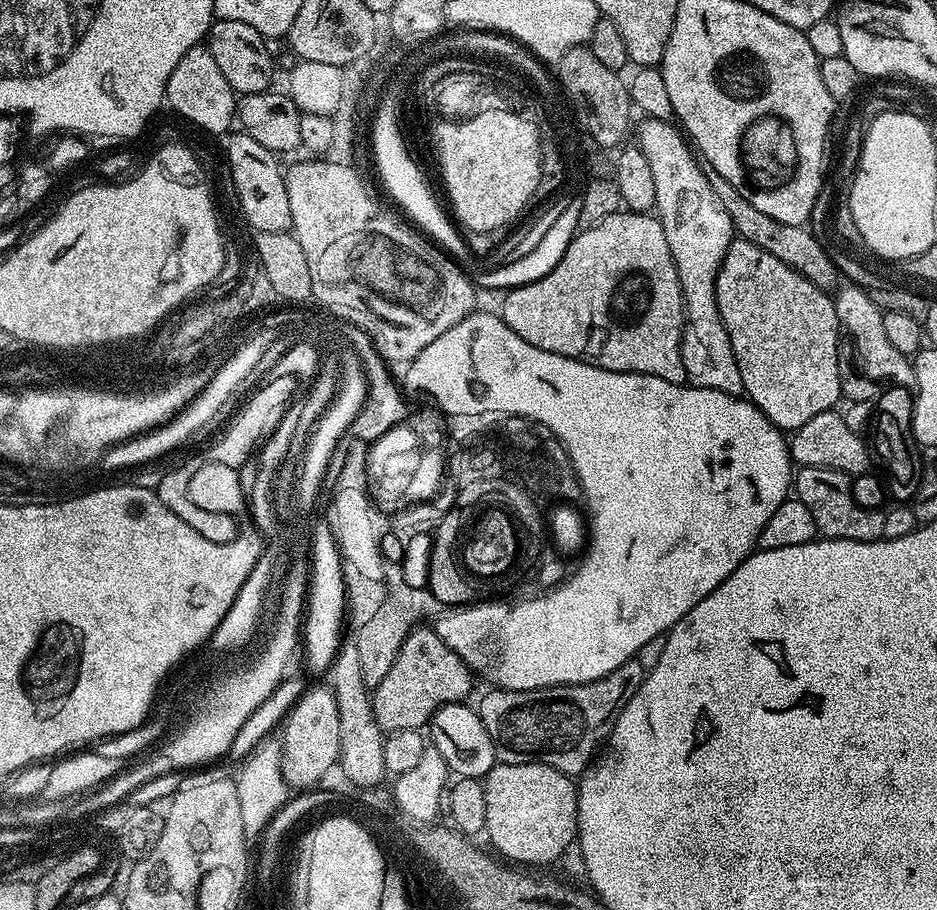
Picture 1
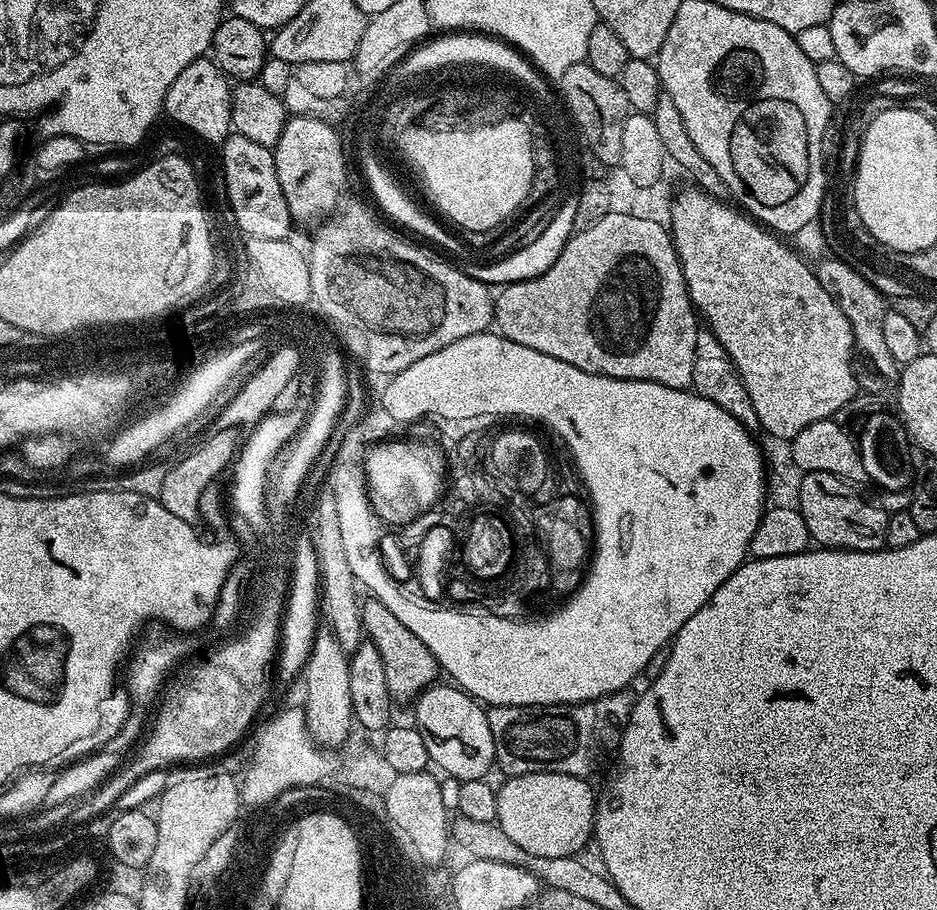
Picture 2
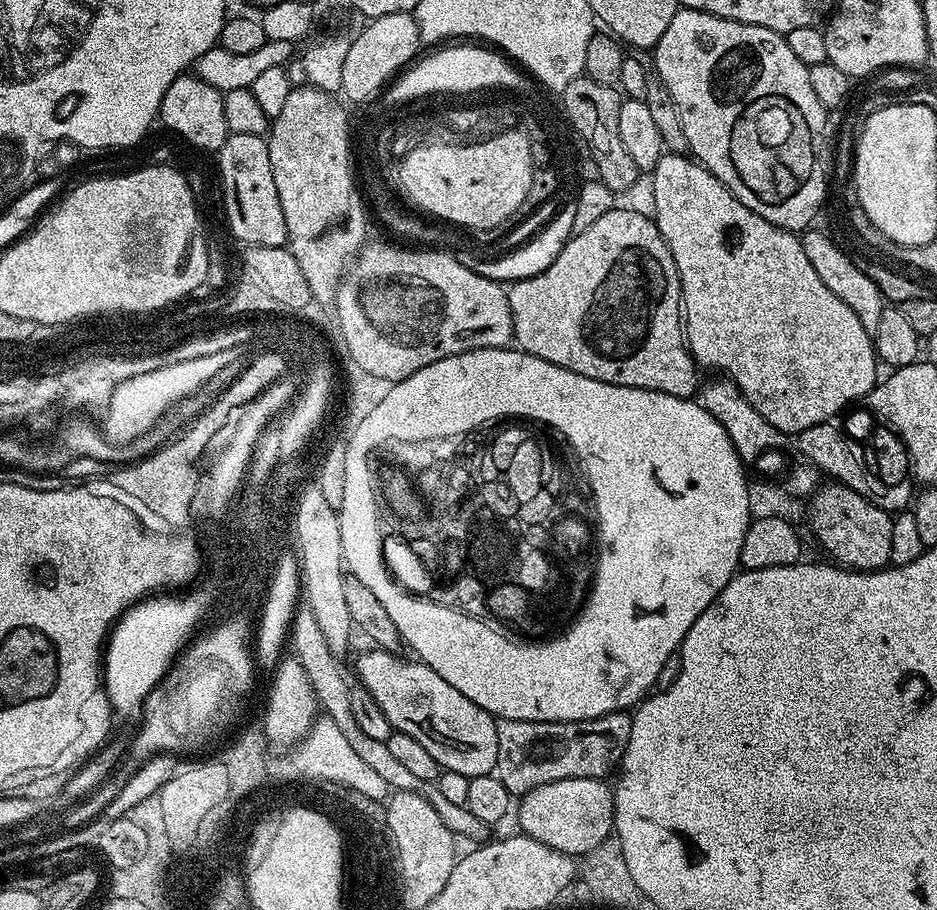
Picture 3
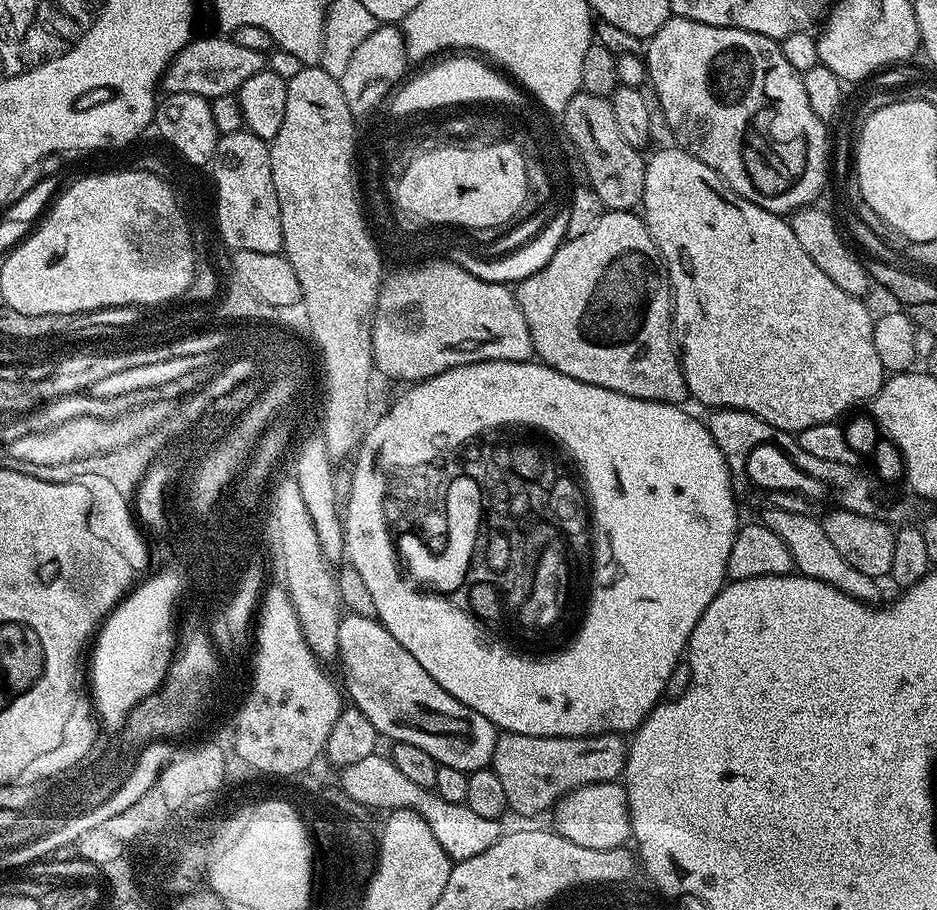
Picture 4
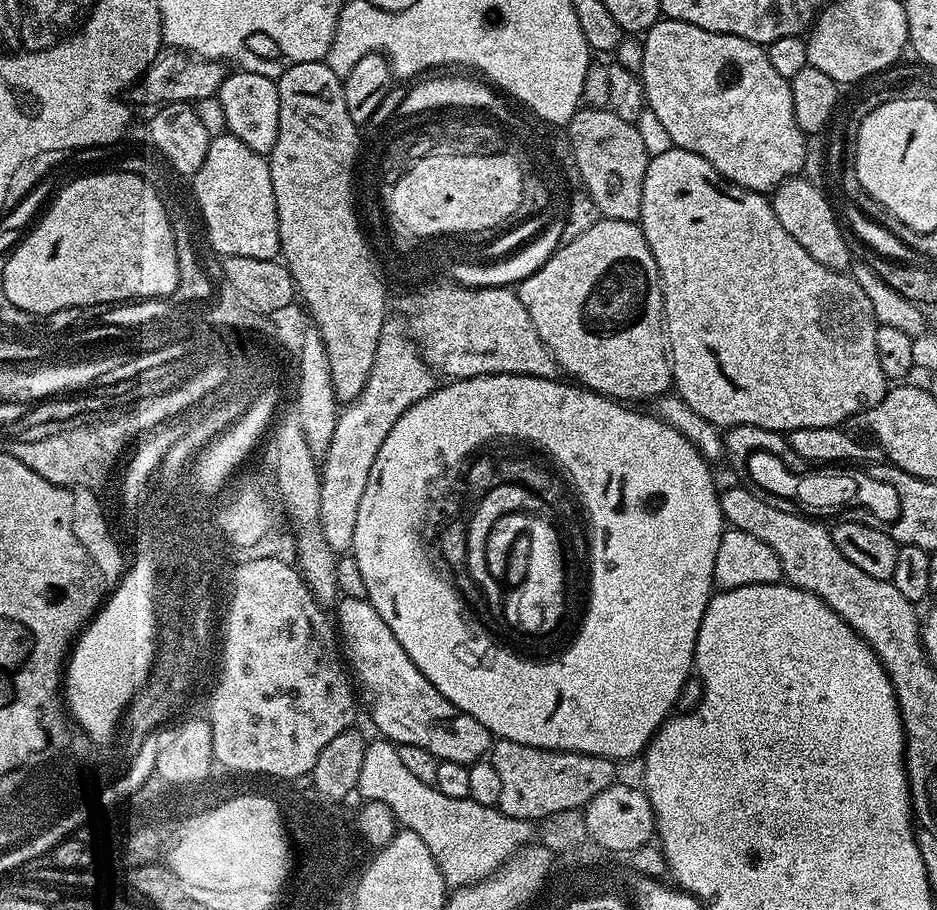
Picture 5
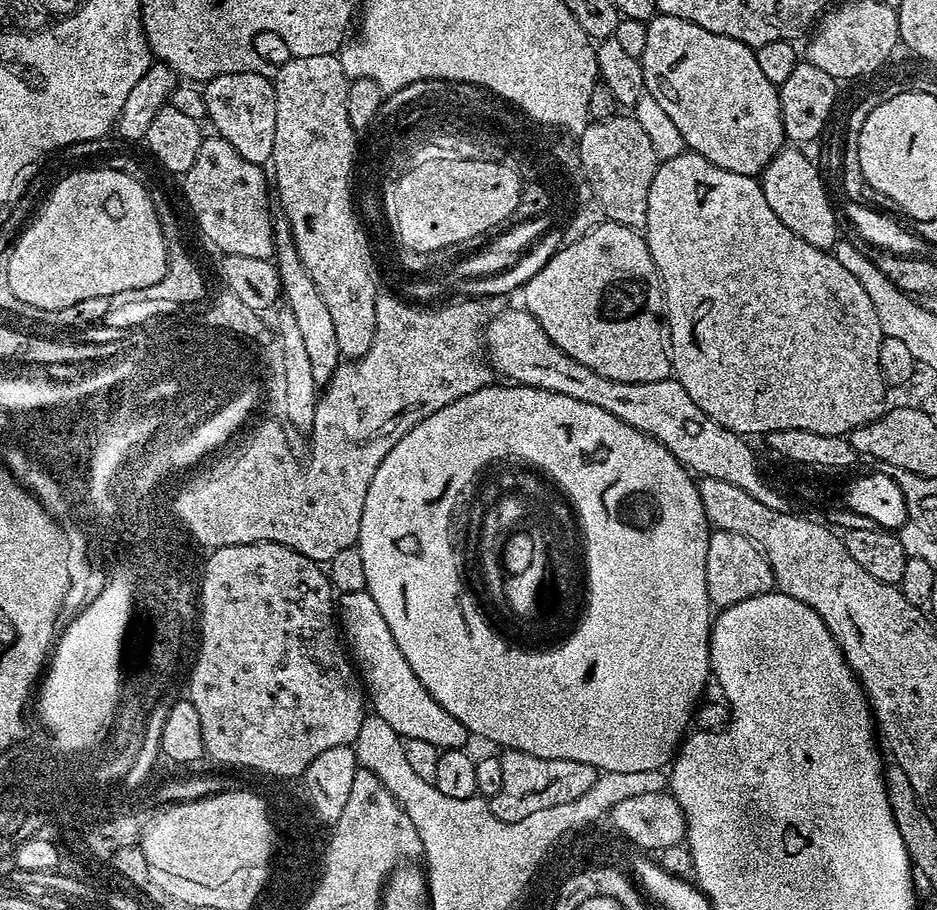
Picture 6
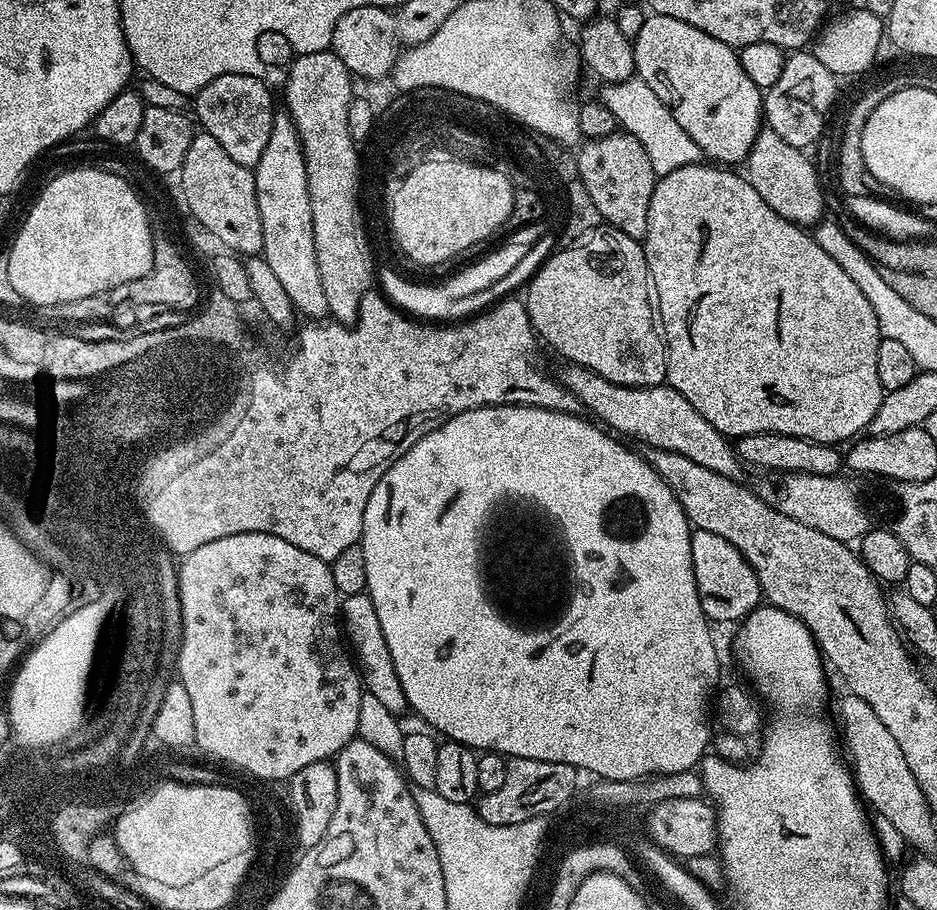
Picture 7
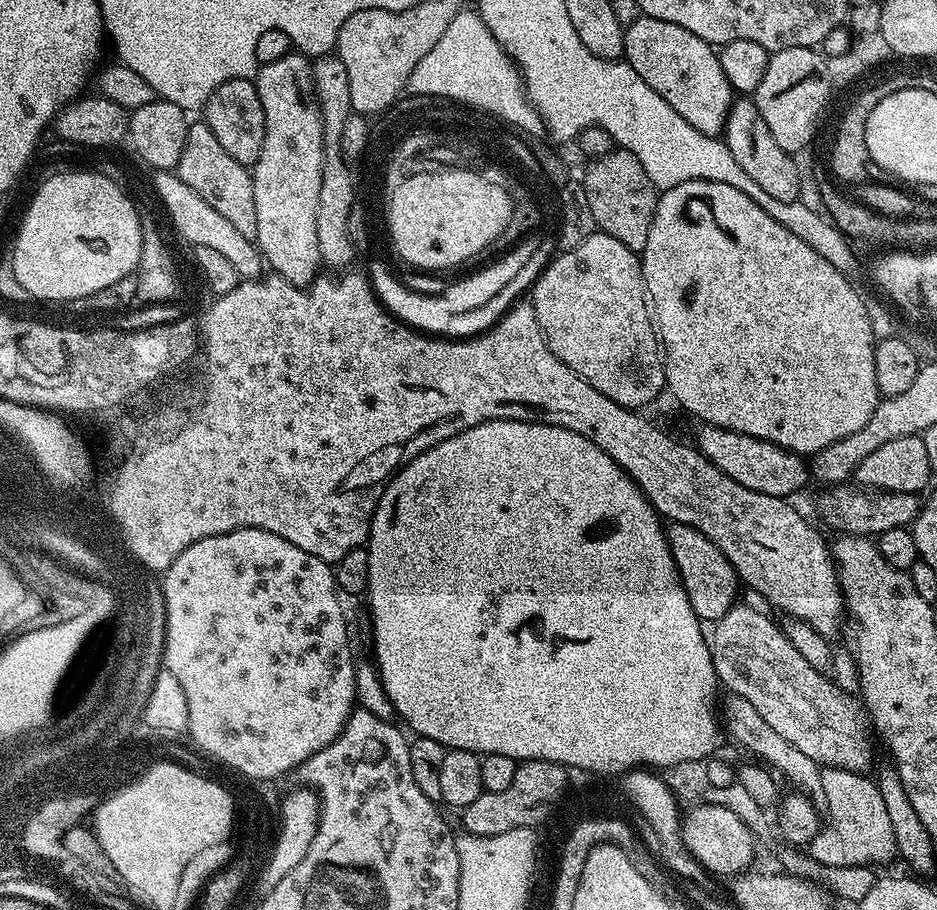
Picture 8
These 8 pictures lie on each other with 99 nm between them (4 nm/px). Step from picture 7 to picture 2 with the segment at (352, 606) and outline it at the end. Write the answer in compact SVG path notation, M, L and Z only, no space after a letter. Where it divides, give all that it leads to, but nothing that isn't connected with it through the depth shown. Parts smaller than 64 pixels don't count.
M437 683L426 691L421 692L414 702L416 707L416 726L426 741L426 748L435 767L440 767L445 775L452 776L462 783L481 780L487 777L488 770L495 765L496 751L494 750L493 735L490 733L487 711L479 701L473 699L463 689L452 684Z

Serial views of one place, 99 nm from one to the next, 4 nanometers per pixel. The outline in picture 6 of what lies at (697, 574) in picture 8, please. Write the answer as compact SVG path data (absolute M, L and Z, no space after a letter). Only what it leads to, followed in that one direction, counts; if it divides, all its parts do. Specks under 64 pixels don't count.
M721 528L709 531L706 546L706 590L708 603L713 609L729 608L734 602L746 602L758 594L766 594L776 588L774 570L760 551L760 547L742 534L730 534Z

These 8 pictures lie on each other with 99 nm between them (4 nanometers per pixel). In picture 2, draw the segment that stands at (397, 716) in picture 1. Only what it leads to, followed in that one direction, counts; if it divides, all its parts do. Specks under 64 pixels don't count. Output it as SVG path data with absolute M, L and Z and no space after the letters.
M365 599L360 610L360 618L367 639L382 654L382 666L386 666L386 686L393 701L415 701L421 692L437 683L438 665L434 654L430 654L430 650L426 650L426 645L414 634L410 634L410 630L406 630L406 626L402 626L402 622L398 622L398 618L394 618L394 614L390 614L390 610L386 610L386 606L382 606L380 600Z

